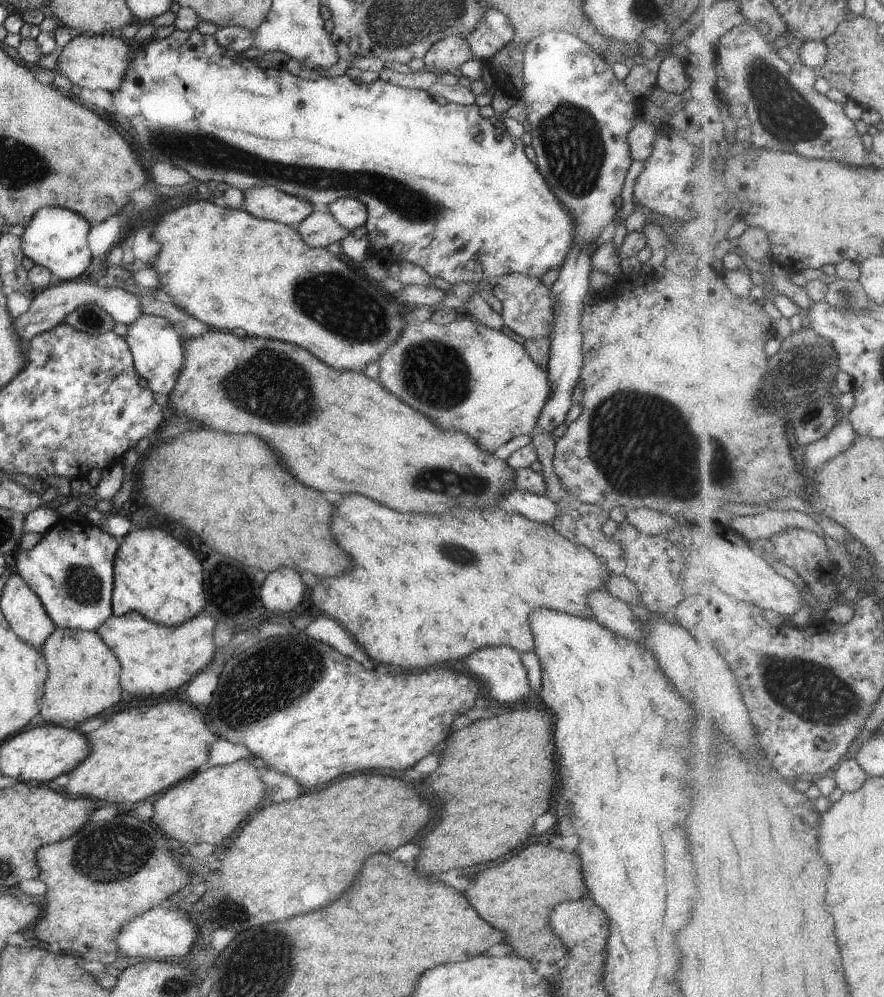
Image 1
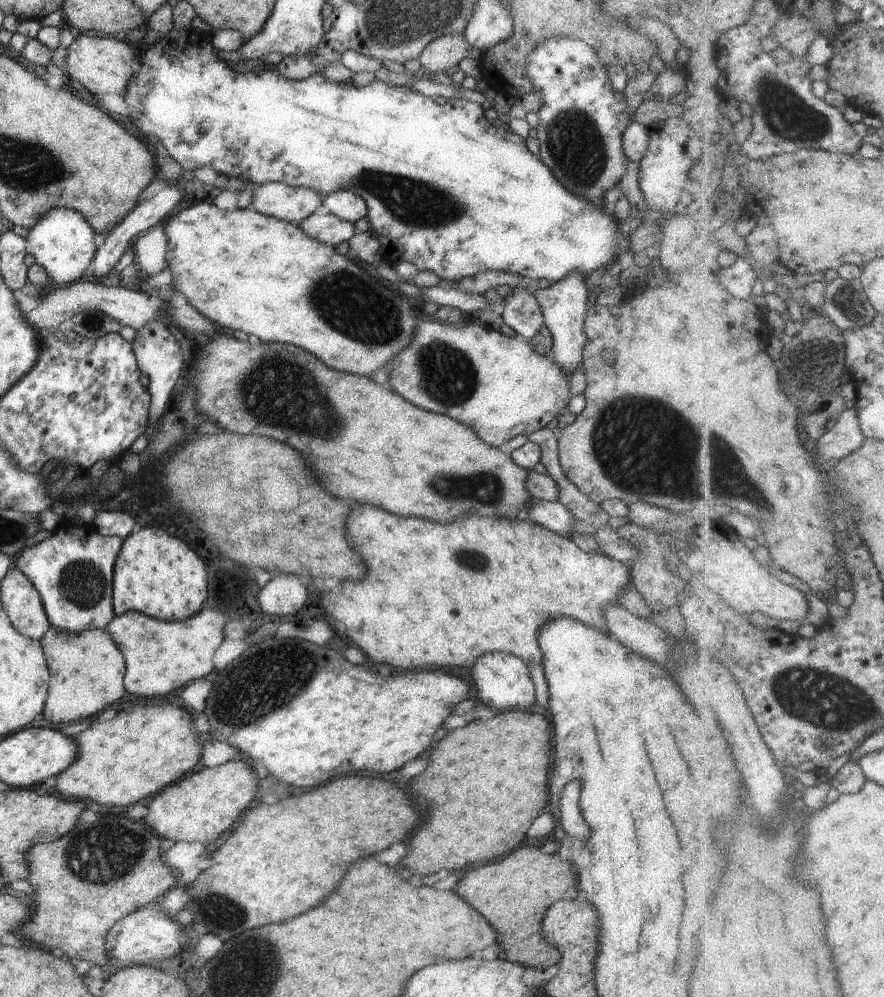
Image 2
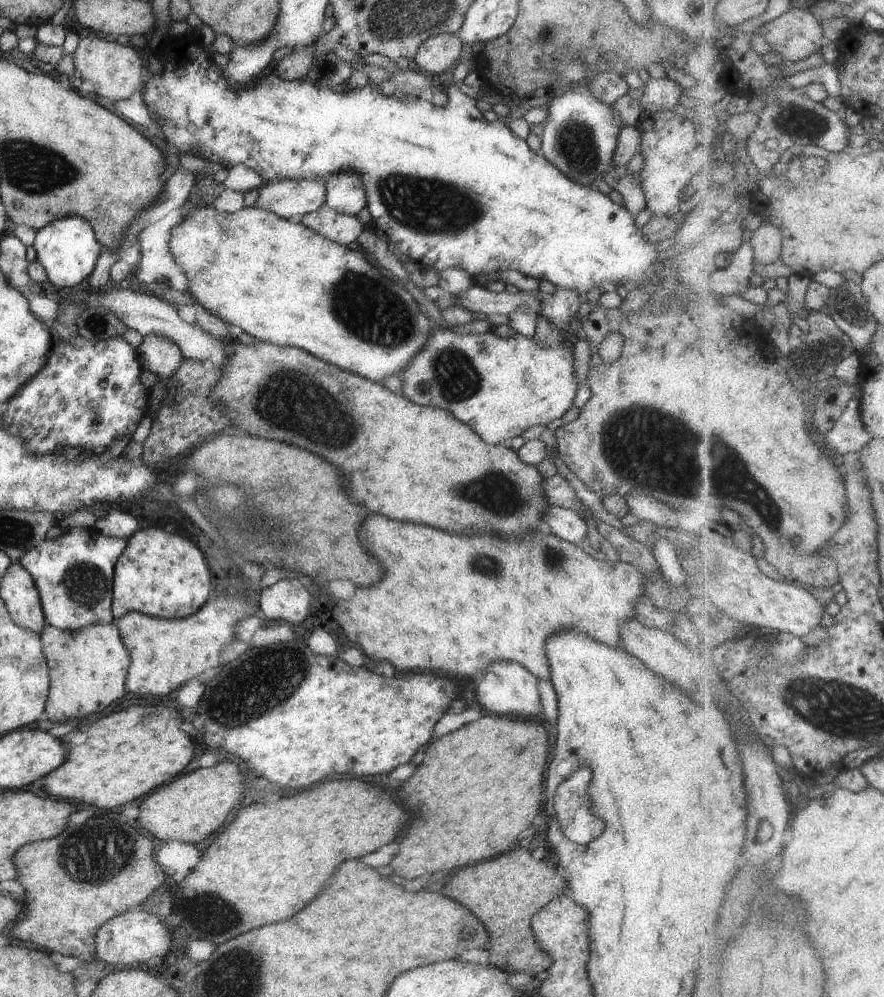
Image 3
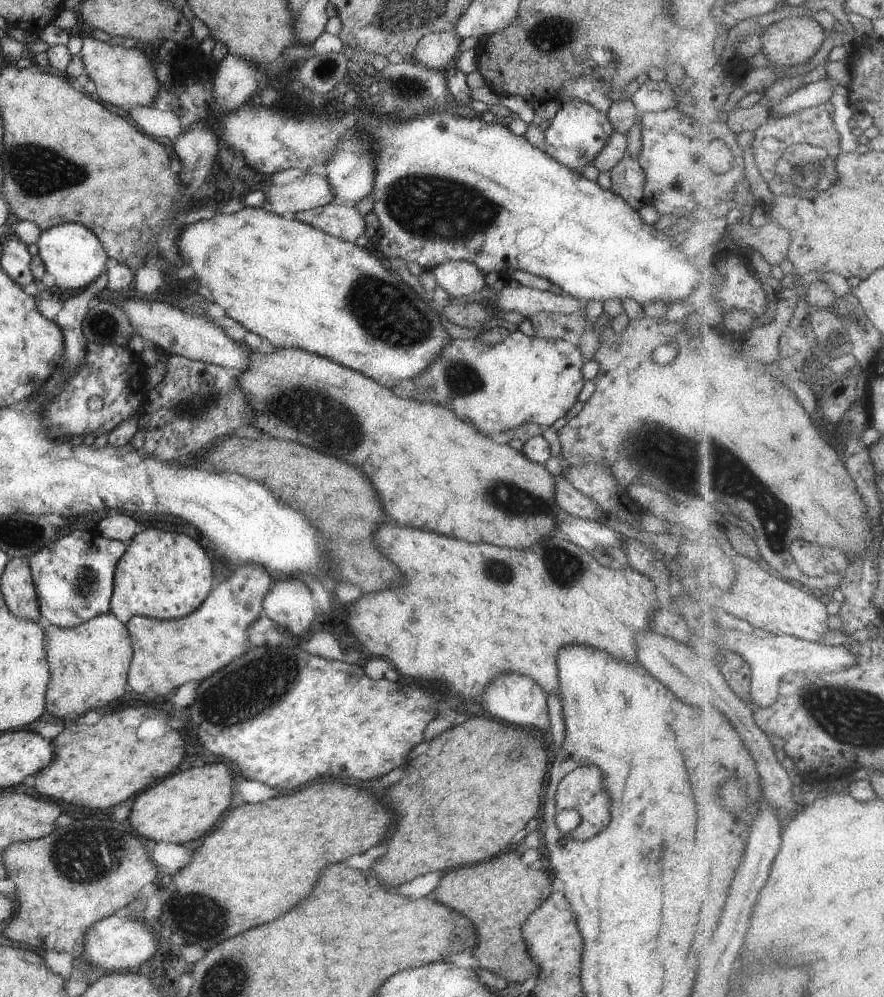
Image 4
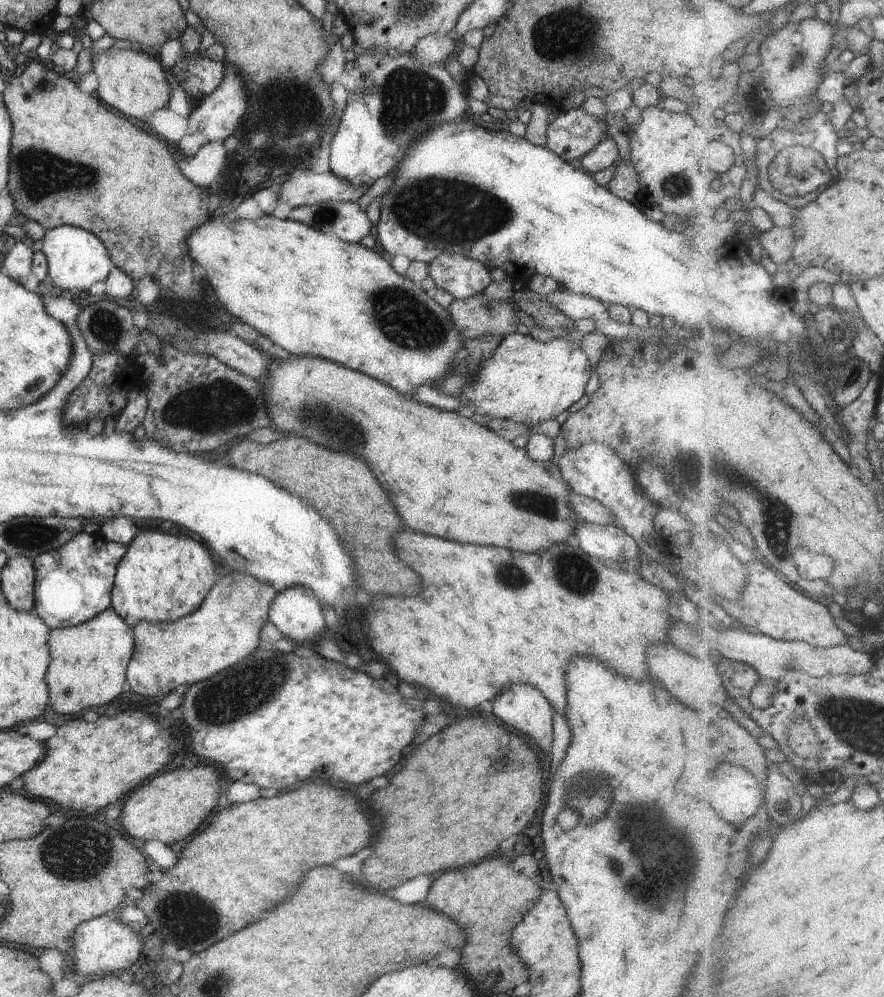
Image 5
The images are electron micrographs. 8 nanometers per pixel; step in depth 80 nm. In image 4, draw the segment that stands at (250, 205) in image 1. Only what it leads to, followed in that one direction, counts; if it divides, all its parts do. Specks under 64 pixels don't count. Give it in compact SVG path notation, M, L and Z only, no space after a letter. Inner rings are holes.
M310 173L282 185L269 184L264 187L266 204L260 207L287 220L293 219L296 212L317 208L334 200L327 179Z

